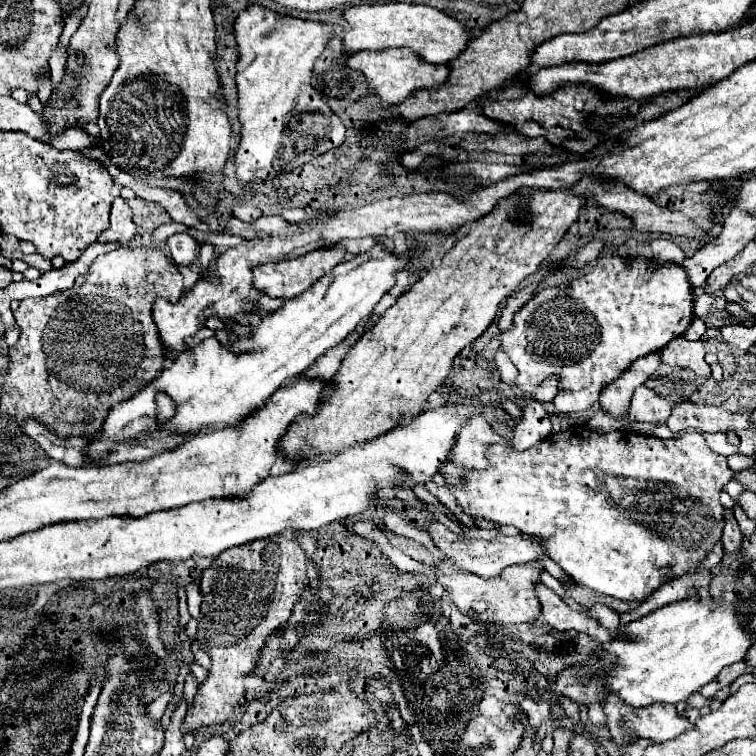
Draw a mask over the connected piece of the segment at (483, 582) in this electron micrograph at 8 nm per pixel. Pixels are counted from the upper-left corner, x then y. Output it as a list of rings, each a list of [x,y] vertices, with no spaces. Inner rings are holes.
[[[533,561],[525,565],[511,565],[507,567],[501,577],[493,579],[483,579],[473,573],[461,573],[457,567],[449,562],[442,562],[438,569],[441,570],[441,576],[438,581],[443,585],[445,590],[451,595],[451,601],[459,607],[461,613],[471,611],[473,601],[487,601],[489,609],[485,613],[475,615],[475,621],[497,621],[497,623],[531,623],[541,617],[541,603],[535,593],[535,585],[541,583],[541,573],[545,571],[543,561]]]

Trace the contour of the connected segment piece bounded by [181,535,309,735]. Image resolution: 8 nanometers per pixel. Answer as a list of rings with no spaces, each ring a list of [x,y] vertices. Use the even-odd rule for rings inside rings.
[[[283,535],[223,551],[203,571],[199,581],[203,595],[201,617],[195,639],[199,647],[209,653],[211,667],[187,709],[181,725],[183,735],[195,733],[199,727],[221,725],[231,717],[235,705],[245,695],[245,679],[257,667],[267,637],[277,633],[291,617],[307,583],[307,555],[293,537]]]

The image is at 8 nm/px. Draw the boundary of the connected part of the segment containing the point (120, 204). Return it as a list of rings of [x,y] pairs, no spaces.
[[[117,197],[111,207],[111,225],[97,238],[99,242],[115,242],[117,239],[123,243],[129,243],[135,235],[135,223],[131,221],[131,207]]]

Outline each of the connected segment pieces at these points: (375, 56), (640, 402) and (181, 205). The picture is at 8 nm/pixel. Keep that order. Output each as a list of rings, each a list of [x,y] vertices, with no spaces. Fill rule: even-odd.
[[[389,47],[389,49],[381,49],[377,53],[375,51],[357,51],[355,55],[345,55],[343,65],[353,71],[359,71],[365,77],[369,91],[375,93],[383,101],[383,105],[397,105],[397,103],[405,101],[417,89],[441,85],[449,77],[447,65],[425,63],[423,59],[417,59],[417,53],[409,47],[395,47],[395,49]]]
[[[645,385],[637,387],[637,391],[633,393],[631,399],[631,407],[629,407],[629,419],[631,421],[641,421],[641,423],[667,423],[669,415],[673,413],[673,407],[677,407],[677,403],[683,403],[685,397],[679,395],[657,395],[655,391],[647,389]]]
[[[97,145],[97,147],[93,147],[93,149],[87,149],[87,151],[81,151],[81,153],[87,155],[87,157],[91,157],[91,159],[99,159],[99,161],[107,167],[107,171],[113,175],[113,179],[115,179],[117,185],[133,189],[135,194],[142,199],[159,203],[168,211],[171,219],[173,219],[172,221],[195,227],[201,231],[210,231],[208,224],[201,221],[194,211],[187,207],[179,191],[151,187],[142,177],[131,177],[131,175],[127,175],[125,171],[113,167],[111,161],[109,161],[109,157],[103,153],[101,145]]]

